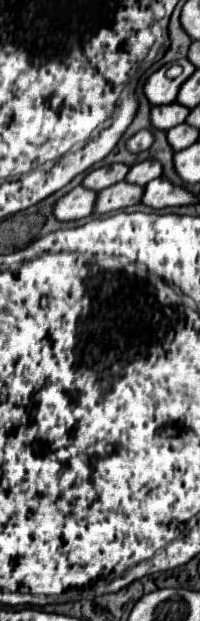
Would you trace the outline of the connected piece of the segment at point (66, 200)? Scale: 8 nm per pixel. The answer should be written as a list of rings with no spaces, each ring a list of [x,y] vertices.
[[[74,187],[70,193],[60,197],[54,203],[52,215],[58,221],[76,221],[88,217],[92,213],[92,205],[96,201],[96,193],[84,187]]]

